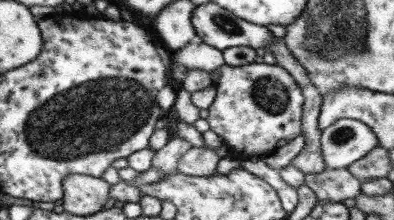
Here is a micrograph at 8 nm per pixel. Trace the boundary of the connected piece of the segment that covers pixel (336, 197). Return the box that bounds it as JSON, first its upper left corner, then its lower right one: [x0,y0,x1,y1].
[305,168,362,202]

